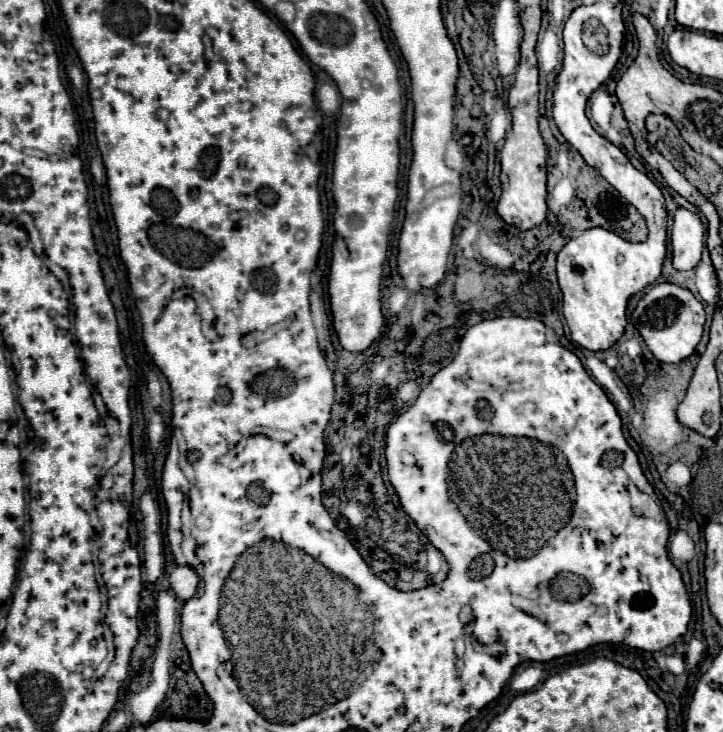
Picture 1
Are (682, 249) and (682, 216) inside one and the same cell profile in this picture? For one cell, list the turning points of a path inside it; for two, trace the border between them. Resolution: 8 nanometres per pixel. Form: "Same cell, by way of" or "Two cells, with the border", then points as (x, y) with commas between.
Same cell, by way of (680, 233)

